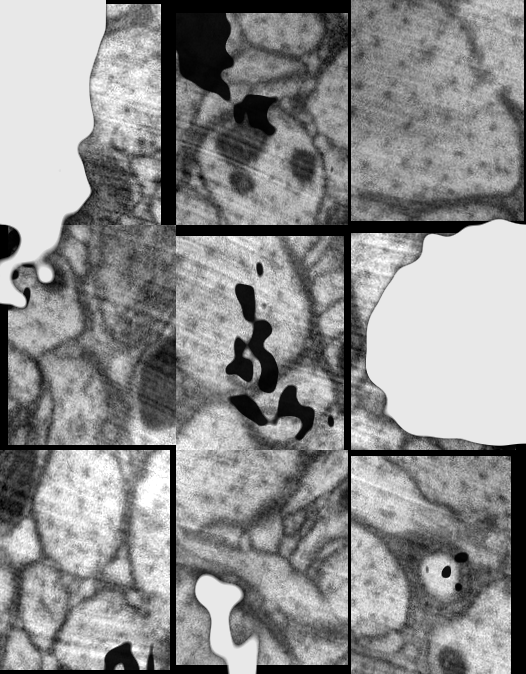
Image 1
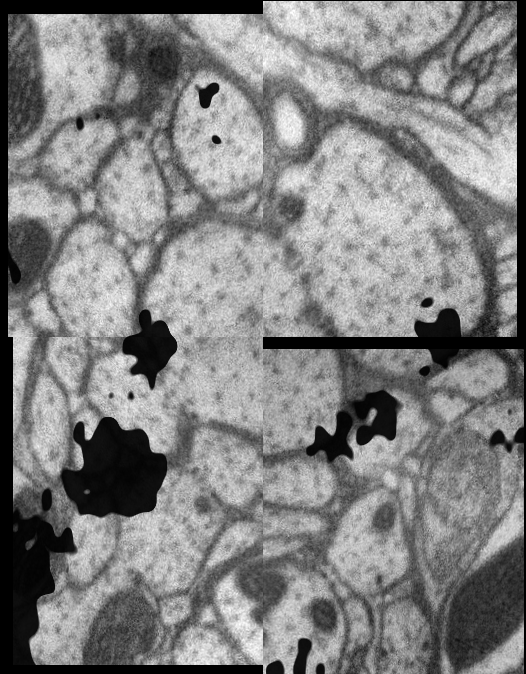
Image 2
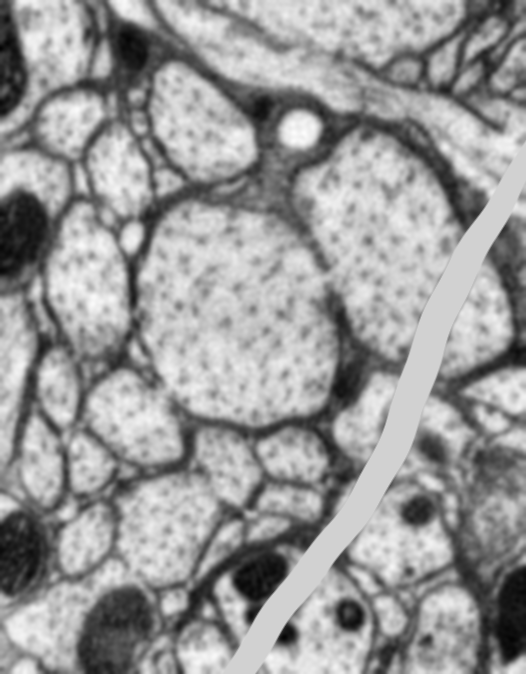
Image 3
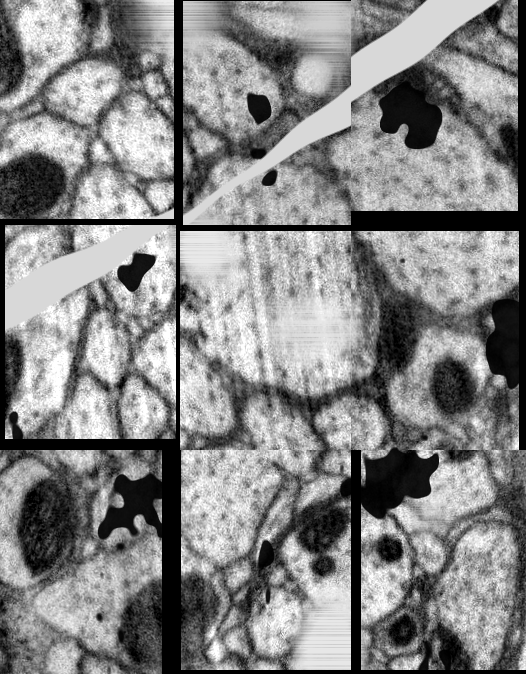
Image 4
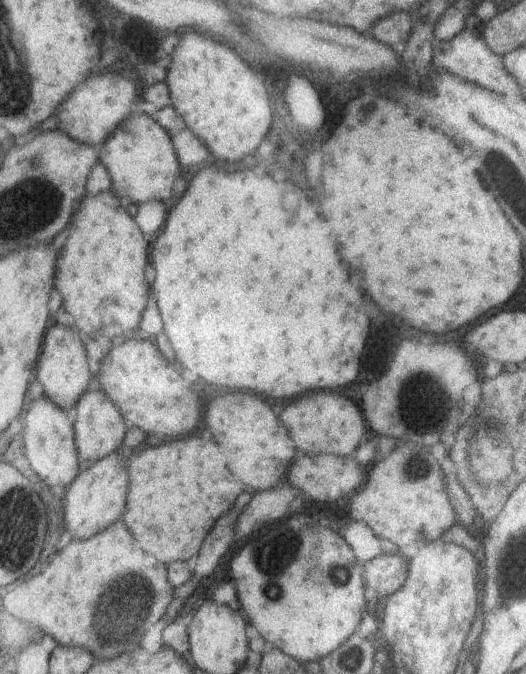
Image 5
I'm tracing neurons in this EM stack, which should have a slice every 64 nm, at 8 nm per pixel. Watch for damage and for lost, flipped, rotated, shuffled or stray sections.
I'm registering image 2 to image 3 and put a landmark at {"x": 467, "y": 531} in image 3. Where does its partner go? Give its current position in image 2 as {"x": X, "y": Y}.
{"x": 424, "y": 536}

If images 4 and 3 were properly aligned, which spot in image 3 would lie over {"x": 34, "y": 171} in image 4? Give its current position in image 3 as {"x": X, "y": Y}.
{"x": 22, "y": 212}

